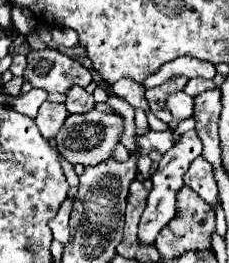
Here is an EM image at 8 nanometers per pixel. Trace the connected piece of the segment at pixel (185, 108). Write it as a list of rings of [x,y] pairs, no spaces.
[[[179,91],[167,99],[167,109],[173,113],[175,119],[189,119],[193,117],[193,97]]]

